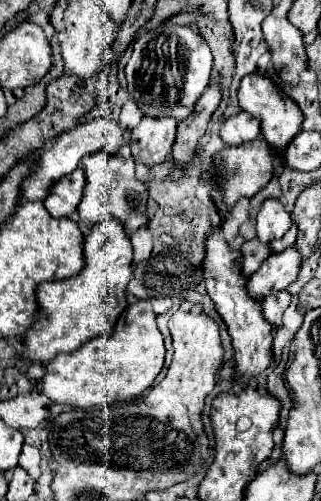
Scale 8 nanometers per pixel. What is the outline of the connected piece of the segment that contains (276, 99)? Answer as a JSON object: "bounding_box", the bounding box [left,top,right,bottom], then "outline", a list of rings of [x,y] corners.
{"bounding_box":[239,72,303,152],"outline":[[[253,72],[241,80],[241,84],[239,84],[239,106],[259,120],[261,134],[267,140],[267,144],[273,146],[275,152],[285,150],[287,144],[301,130],[303,114],[301,114],[299,106],[291,98],[285,98],[285,94],[281,94],[281,90],[263,72]]]}

